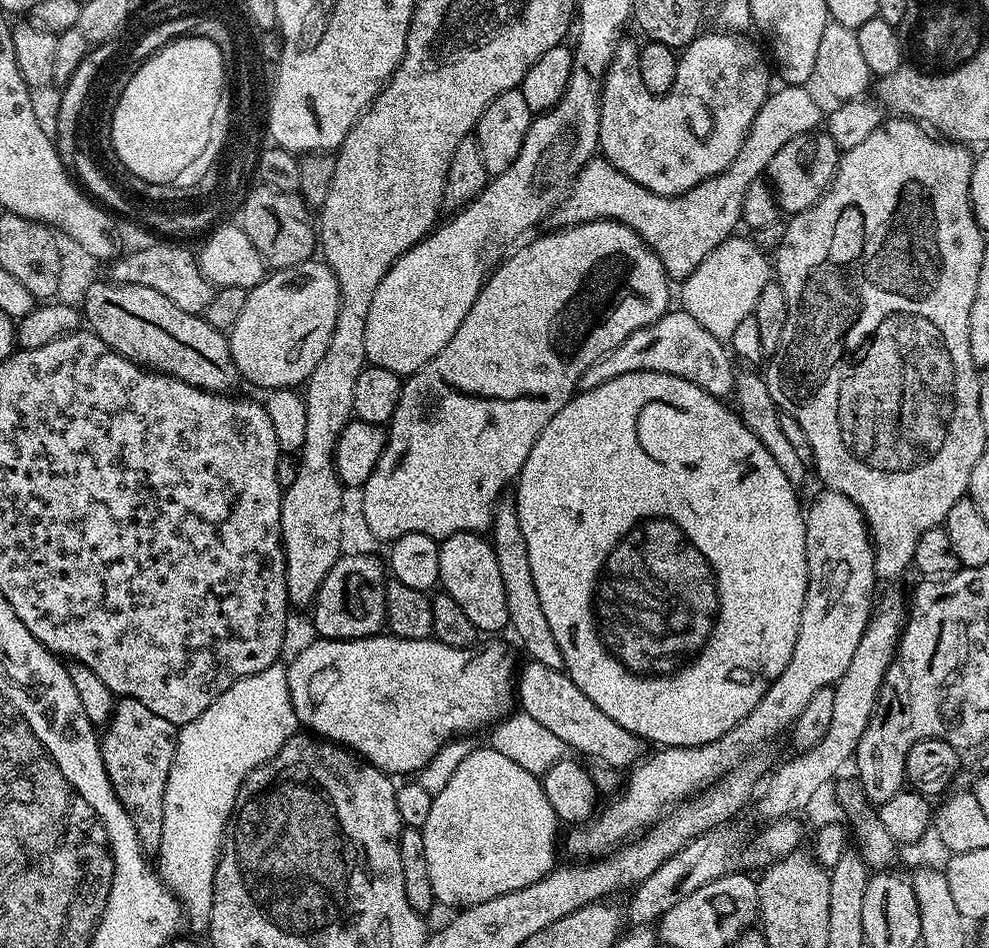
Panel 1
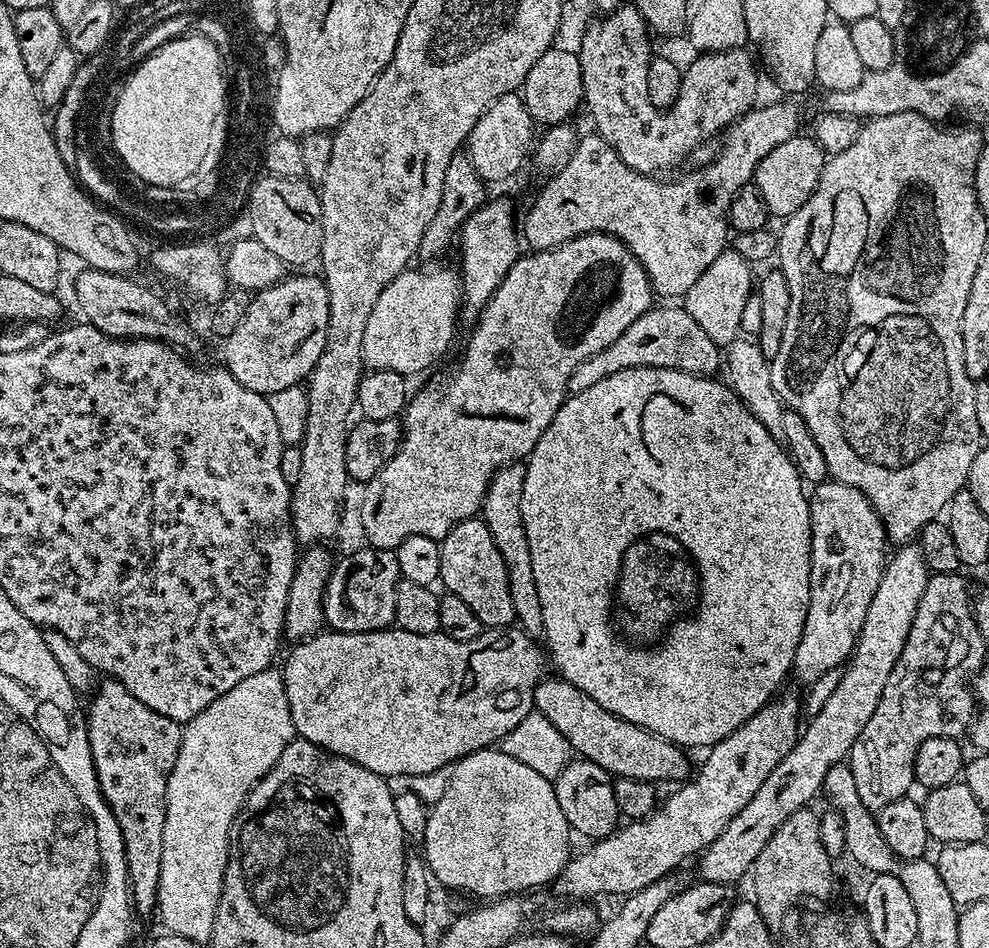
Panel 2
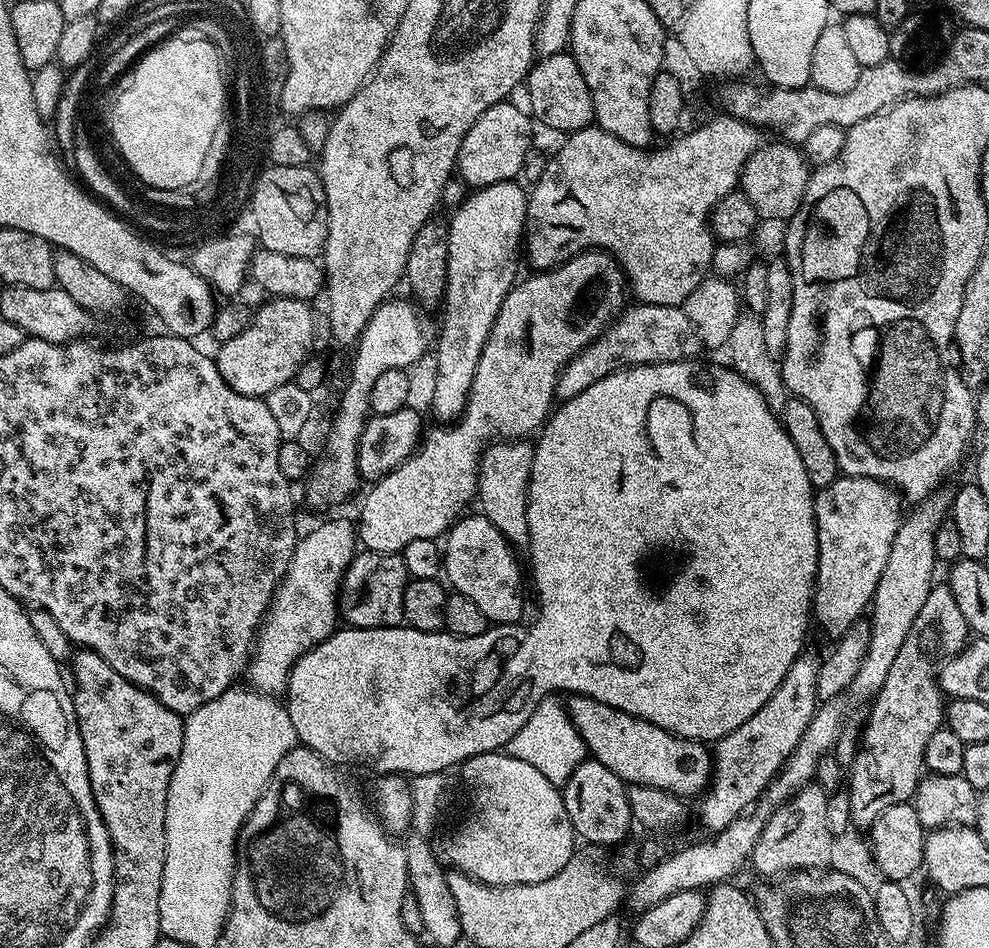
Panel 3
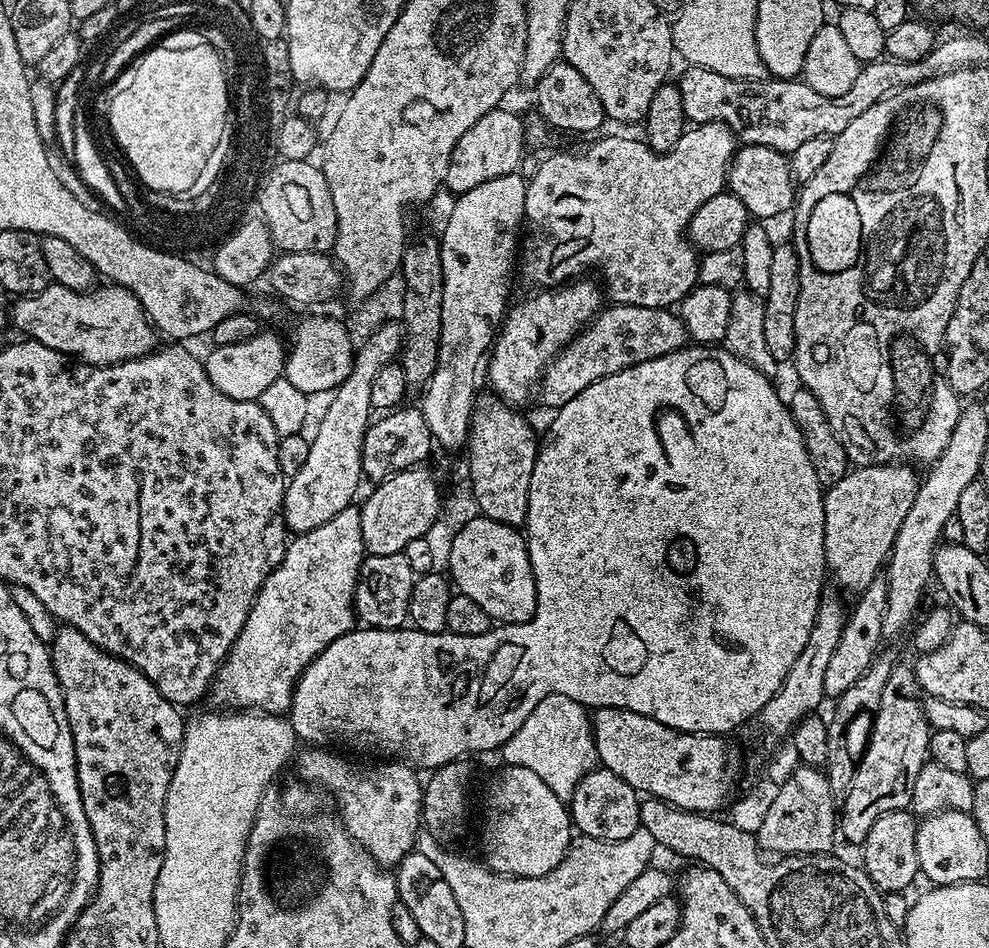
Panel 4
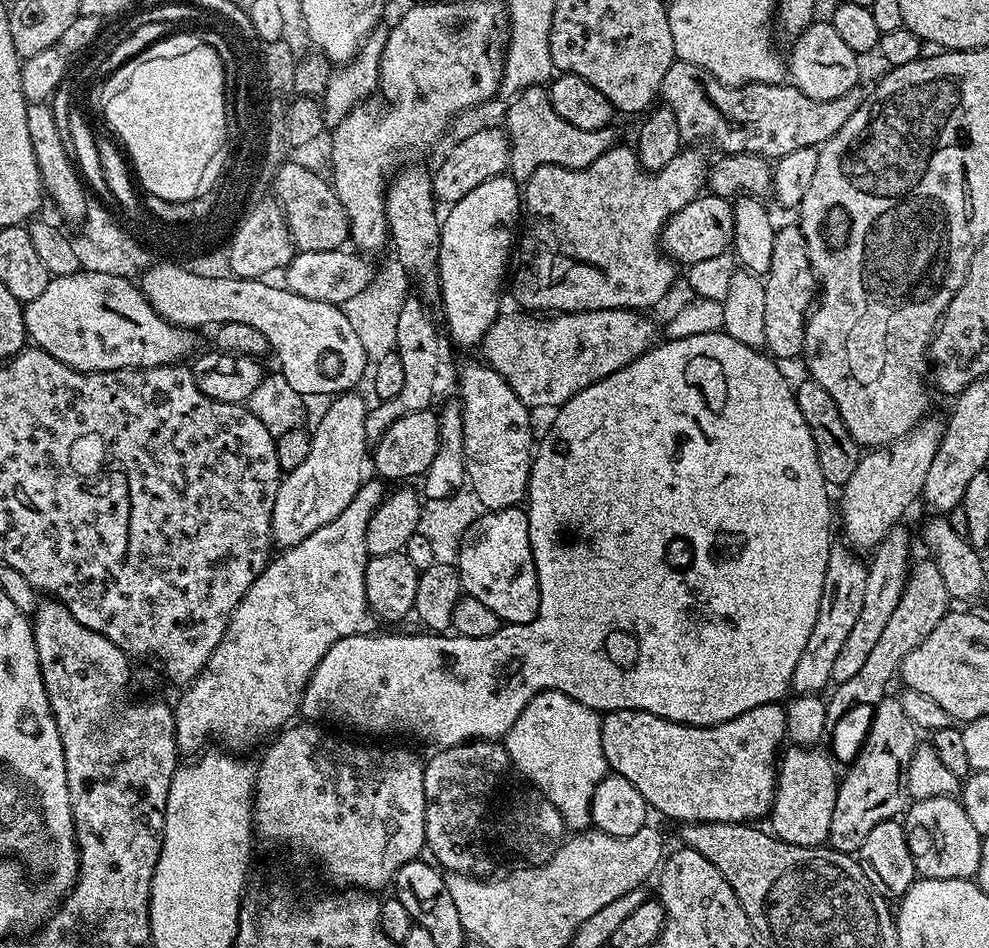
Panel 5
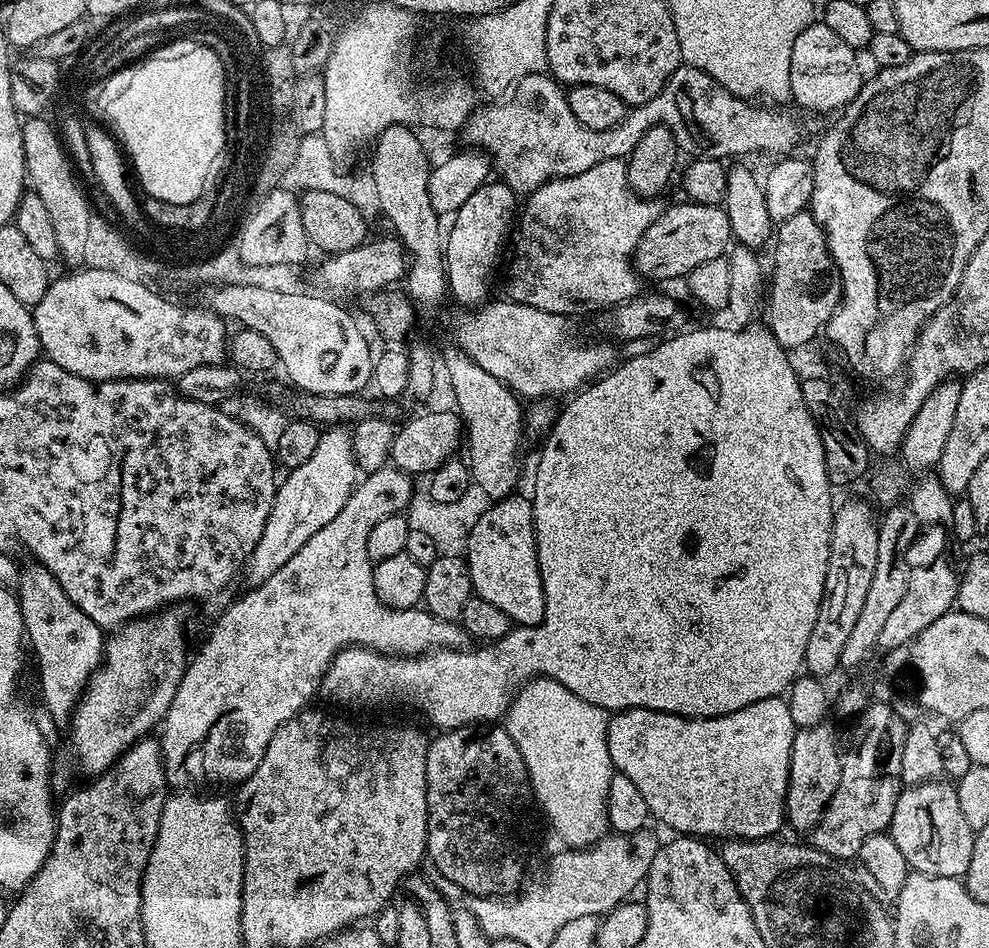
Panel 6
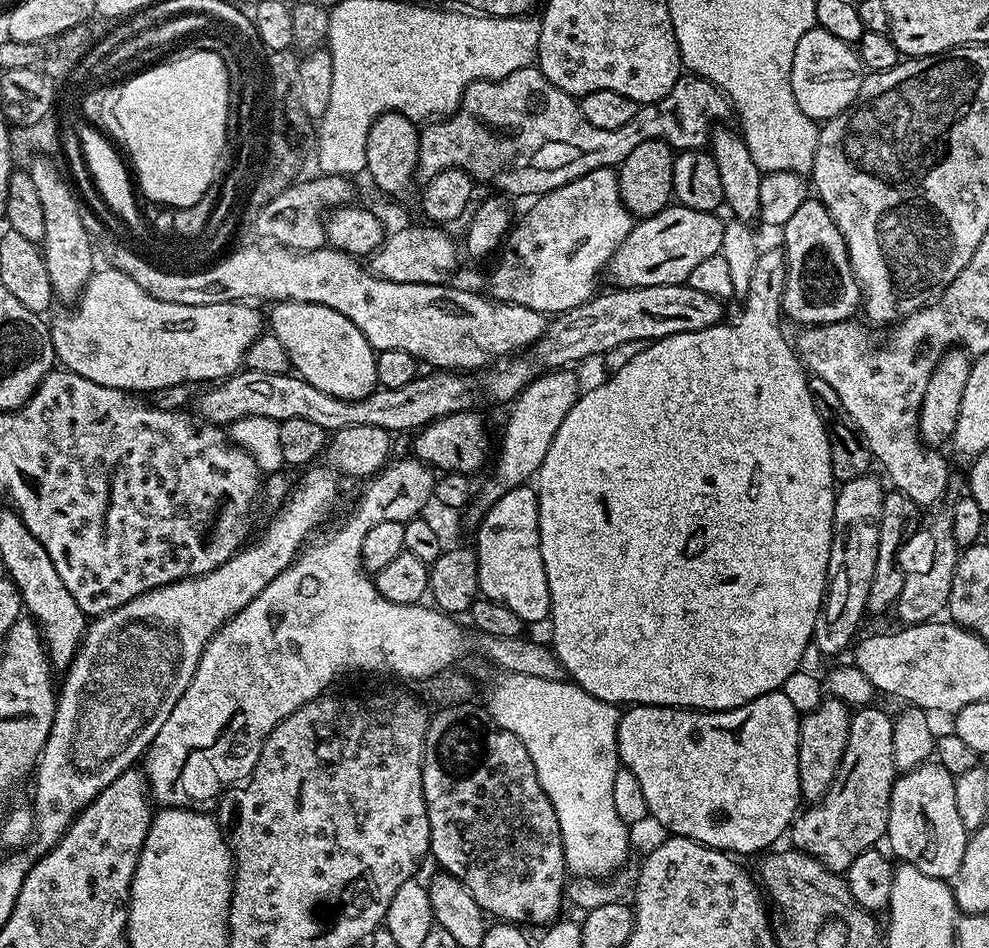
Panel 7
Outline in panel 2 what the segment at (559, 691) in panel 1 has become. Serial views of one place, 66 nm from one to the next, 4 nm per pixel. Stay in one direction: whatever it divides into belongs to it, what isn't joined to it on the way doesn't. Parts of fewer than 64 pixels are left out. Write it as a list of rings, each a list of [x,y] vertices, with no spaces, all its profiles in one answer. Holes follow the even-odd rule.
[[[541,679],[536,688],[535,711],[546,714],[554,726],[558,726],[566,742],[570,742],[573,753],[590,762],[597,763],[613,777],[634,778],[649,782],[660,780],[676,780],[683,782],[689,779],[688,756],[689,753],[680,745],[638,726],[634,722],[626,722],[626,718],[618,718],[610,714],[590,694],[578,690],[566,679]]]

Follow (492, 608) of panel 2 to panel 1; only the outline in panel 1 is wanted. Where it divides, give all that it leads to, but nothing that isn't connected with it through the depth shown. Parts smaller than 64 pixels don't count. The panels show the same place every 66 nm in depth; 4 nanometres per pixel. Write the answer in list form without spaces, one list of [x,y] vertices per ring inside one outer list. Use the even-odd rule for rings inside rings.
[[[459,532],[443,537],[439,541],[438,570],[439,587],[474,622],[477,633],[500,632],[509,627],[506,610],[506,589],[502,586],[502,573],[498,571],[498,558],[492,549],[491,539],[478,532]]]

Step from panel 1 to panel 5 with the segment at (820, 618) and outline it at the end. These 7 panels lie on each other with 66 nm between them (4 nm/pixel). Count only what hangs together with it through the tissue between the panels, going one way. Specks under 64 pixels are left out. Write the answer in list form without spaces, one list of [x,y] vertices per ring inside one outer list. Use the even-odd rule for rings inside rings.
[[[925,418],[919,420],[902,438],[882,448],[865,451],[860,457],[850,482],[842,485],[844,492],[838,500],[838,520],[844,523],[844,536],[853,549],[875,549],[886,534],[905,519],[908,507],[921,499],[926,473],[938,446],[942,442],[945,421]]]

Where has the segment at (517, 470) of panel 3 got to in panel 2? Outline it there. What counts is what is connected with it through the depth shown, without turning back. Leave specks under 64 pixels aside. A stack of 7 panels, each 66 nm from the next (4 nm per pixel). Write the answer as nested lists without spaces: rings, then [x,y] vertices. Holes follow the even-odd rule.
[[[513,462],[500,468],[484,496],[482,519],[490,530],[490,538],[498,546],[498,552],[506,562],[506,572],[510,578],[510,598],[514,601],[515,623],[533,638],[544,635],[542,622],[542,602],[538,599],[538,585],[534,583],[534,565],[530,559],[530,542],[526,542],[526,526],[522,522],[522,486],[526,486],[526,467]]]

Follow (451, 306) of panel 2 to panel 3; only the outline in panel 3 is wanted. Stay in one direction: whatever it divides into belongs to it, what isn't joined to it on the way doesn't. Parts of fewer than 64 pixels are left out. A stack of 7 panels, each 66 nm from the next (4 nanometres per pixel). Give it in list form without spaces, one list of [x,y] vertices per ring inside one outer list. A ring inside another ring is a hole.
[[[389,298],[377,308],[354,345],[354,351],[351,353],[352,373],[349,374],[348,385],[336,404],[336,417],[332,420],[332,430],[328,434],[326,444],[328,453],[321,460],[315,461],[307,481],[308,500],[312,504],[344,500],[355,490],[356,484],[361,483],[356,454],[364,423],[370,419],[370,386],[374,386],[374,381],[385,370],[411,369],[411,364],[418,363],[427,348],[429,351],[430,336],[428,340],[428,328],[424,325],[425,313],[411,299],[396,299]]]

